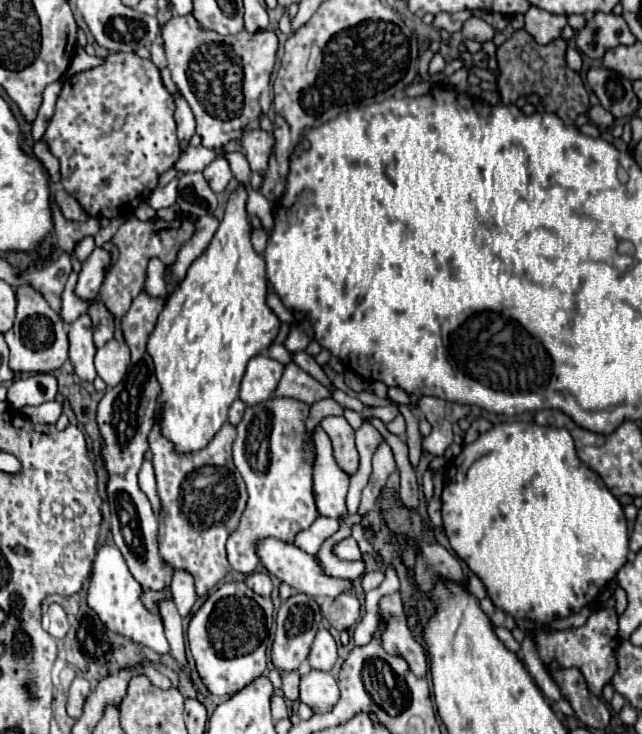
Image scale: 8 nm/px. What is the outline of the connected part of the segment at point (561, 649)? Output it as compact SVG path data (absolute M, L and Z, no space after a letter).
M599 609L595 611L583 627L567 629L567 631L537 631L533 633L533 641L537 645L537 651L541 655L541 661L545 665L551 663L551 659L557 659L561 667L577 667L591 689L591 693L601 695L601 689L605 683L611 681L611 677L617 671L615 663L615 647L619 643L617 635L617 613L615 609Z

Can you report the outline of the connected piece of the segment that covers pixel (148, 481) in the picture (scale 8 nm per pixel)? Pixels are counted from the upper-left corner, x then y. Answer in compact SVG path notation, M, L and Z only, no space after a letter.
M145 459L145 461L143 461L143 465L141 465L141 471L139 471L139 487L141 487L141 489L143 489L143 493L149 497L151 505L153 505L153 511L155 511L155 513L159 513L161 503L159 503L157 489L155 489L155 473L153 473L151 459Z

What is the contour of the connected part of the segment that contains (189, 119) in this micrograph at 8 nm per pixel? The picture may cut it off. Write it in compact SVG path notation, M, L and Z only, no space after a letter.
M175 95L175 103L177 103L177 111L175 111L177 135L179 135L179 141L181 141L181 147L187 149L189 147L189 139L195 133L195 117L191 113L191 107L187 105L187 101L181 95Z

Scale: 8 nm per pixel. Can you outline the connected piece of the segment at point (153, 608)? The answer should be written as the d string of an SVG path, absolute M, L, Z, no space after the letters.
M143 589L141 593L141 601L147 607L147 611L151 611L153 615L159 615L159 603L163 599L171 599L171 591L163 589L163 591L151 591L151 589Z

